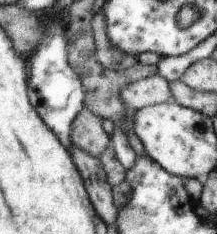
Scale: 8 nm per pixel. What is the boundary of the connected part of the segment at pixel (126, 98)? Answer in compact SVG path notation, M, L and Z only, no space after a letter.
M156 73L128 83L121 90L120 97L124 106L139 110L154 104L171 101L172 93L167 78L160 77L160 74Z

